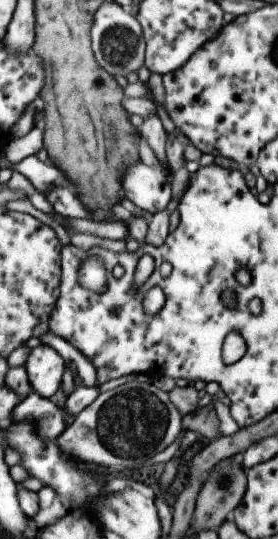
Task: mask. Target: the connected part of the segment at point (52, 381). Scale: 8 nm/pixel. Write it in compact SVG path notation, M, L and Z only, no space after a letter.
M47 345L29 349L25 369L30 387L43 398L54 399L59 390L65 361Z

